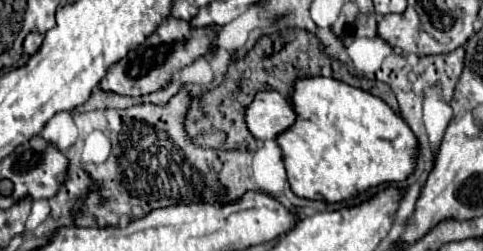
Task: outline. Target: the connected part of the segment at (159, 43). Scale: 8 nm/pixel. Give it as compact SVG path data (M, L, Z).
M169 16L161 22L159 30L155 30L155 34L151 34L151 38L147 38L147 42L143 42L143 46L137 46L135 50L131 50L131 54L127 54L127 58L121 58L119 62L109 66L105 78L99 82L99 90L115 92L119 96L151 94L151 92L167 86L173 72L179 72L185 66L193 64L197 58L209 54L211 52L209 50L211 38L219 30L221 30L219 26L191 28L189 22Z

